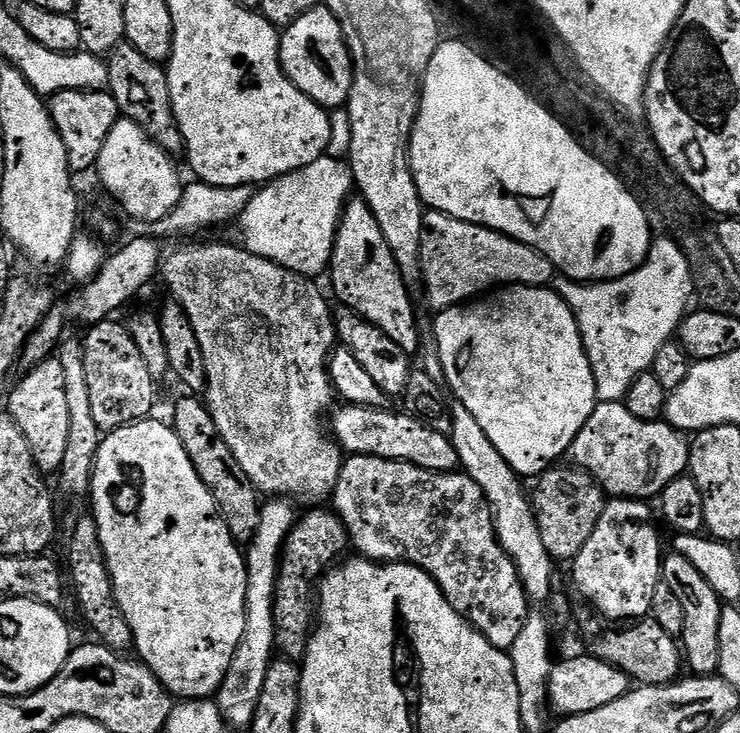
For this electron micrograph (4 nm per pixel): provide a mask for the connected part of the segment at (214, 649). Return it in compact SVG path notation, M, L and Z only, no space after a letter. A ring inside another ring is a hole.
M149 418L127 424L125 428L116 428L101 439L100 449L96 455L96 468L92 471L90 512L96 517L98 534L102 538L102 550L106 554L116 601L132 631L135 655L159 678L164 689L172 693L173 697L181 701L207 700L215 697L216 691L222 686L222 678L226 678L226 670L230 670L230 658L234 658L234 650L238 650L238 642L242 642L242 634L246 630L248 566L241 545L237 544L230 534L220 508L214 502L214 494L210 494L198 470L194 470L194 462L190 462L190 454L186 454L175 428L165 421L164 425L162 421L156 419Z

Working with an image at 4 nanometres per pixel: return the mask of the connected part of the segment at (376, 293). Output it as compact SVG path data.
M359 198L349 199L344 205L344 213L340 215L332 251L331 276L332 288L345 309L378 326L382 334L390 334L402 350L410 354L421 351L420 328L416 325L416 312L408 297L409 285L404 283L398 262L394 262L394 254L390 254L390 246L386 246L382 226L378 226L378 218L374 218L374 210L370 210L370 206Z

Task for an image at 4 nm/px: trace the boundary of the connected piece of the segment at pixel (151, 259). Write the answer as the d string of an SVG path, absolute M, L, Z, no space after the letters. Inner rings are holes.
M141 234L133 238L129 244L124 244L116 253L109 255L104 264L104 269L96 275L96 279L91 281L87 286L81 287L77 296L72 296L68 300L68 305L63 307L57 306L52 309L50 315L40 324L40 328L35 332L28 340L28 345L24 348L24 354L22 357L22 364L25 369L36 367L36 365L42 363L43 360L49 359L57 351L58 345L65 339L66 333L64 333L64 316L68 320L77 320L78 323L84 324L83 326L91 326L94 324L100 324L102 321L115 317L116 311L123 306L127 300L132 300L152 279L157 279L158 273L162 268L162 251L160 252L160 246L162 246L159 239L153 239L147 234Z

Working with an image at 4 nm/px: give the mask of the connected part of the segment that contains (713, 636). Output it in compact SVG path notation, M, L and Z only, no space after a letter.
M675 554L665 555L662 560L662 582L674 590L674 595L682 601L682 611L686 623L678 637L682 645L682 656L686 668L694 676L714 676L720 671L720 643L718 642L718 622L722 622L722 603L719 594L712 589L710 582L690 566L686 558Z

